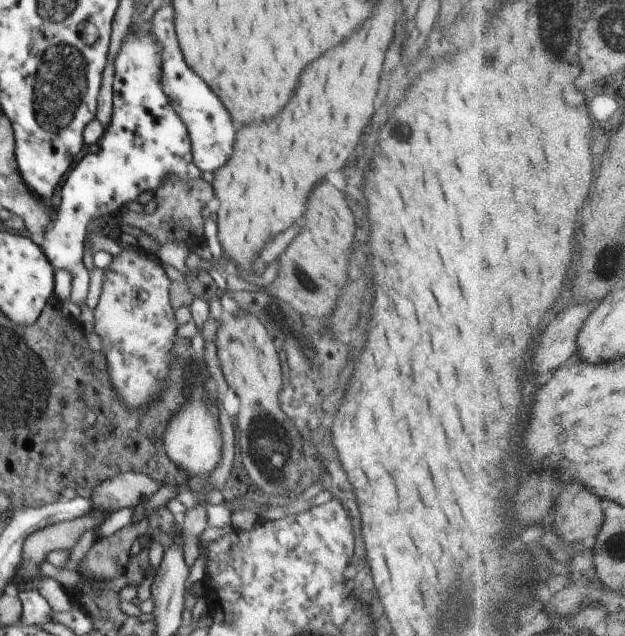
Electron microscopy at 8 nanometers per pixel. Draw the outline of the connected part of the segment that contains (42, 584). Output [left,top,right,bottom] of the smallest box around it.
[18,575,73,612]

